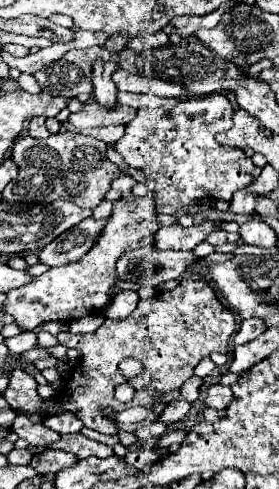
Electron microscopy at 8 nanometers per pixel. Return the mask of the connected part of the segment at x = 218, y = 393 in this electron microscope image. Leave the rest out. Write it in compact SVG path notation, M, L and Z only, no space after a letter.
M213 385L213 387L209 387L209 397L207 397L207 405L209 407L215 407L215 409L219 409L219 411L225 411L227 407L229 407L229 403L231 403L231 399L233 399L233 393L231 393L231 389L229 387L223 387L223 385Z

